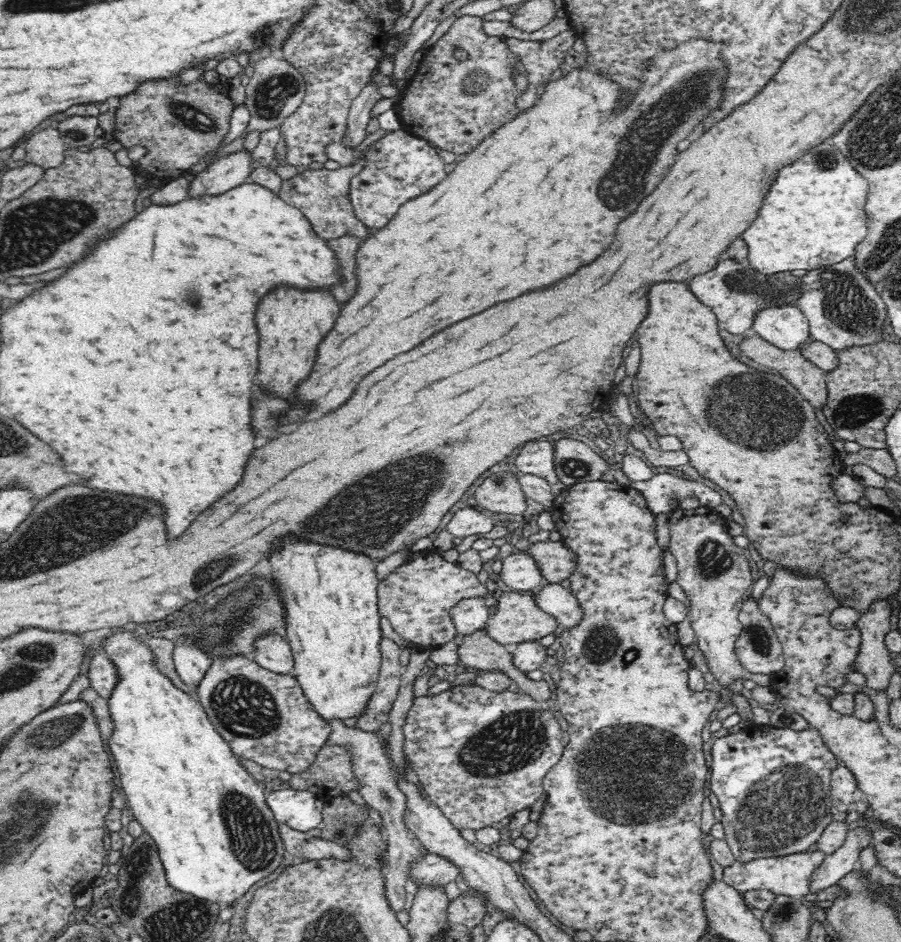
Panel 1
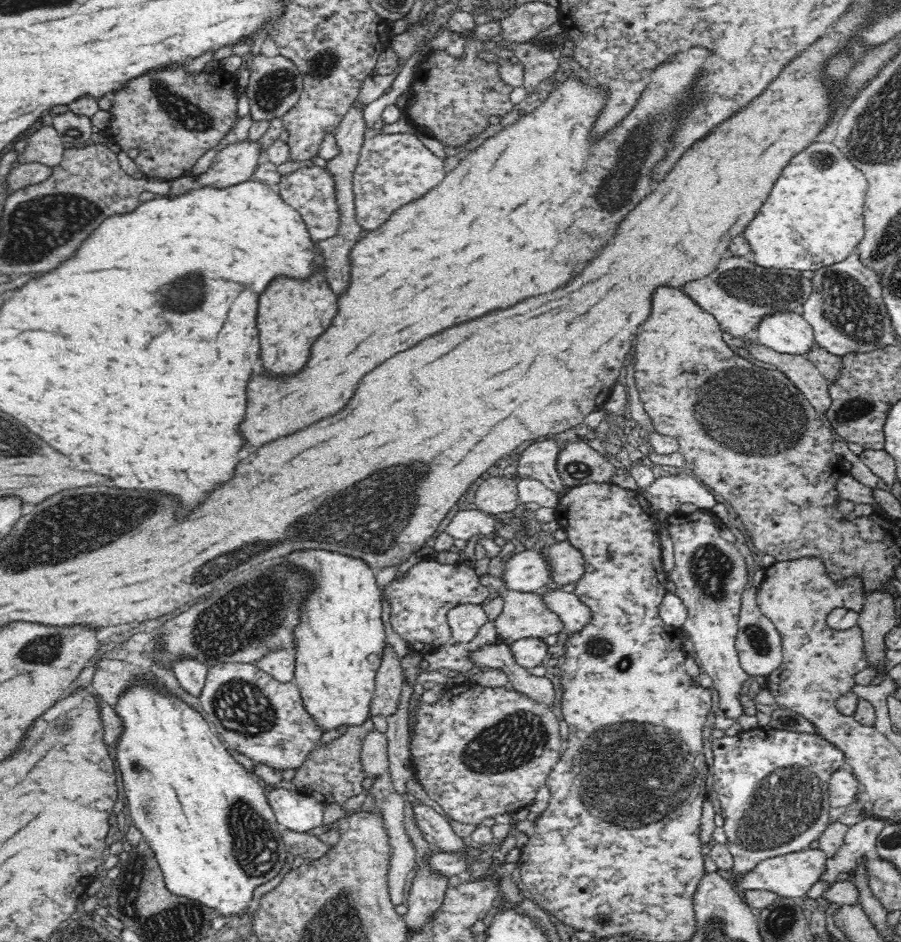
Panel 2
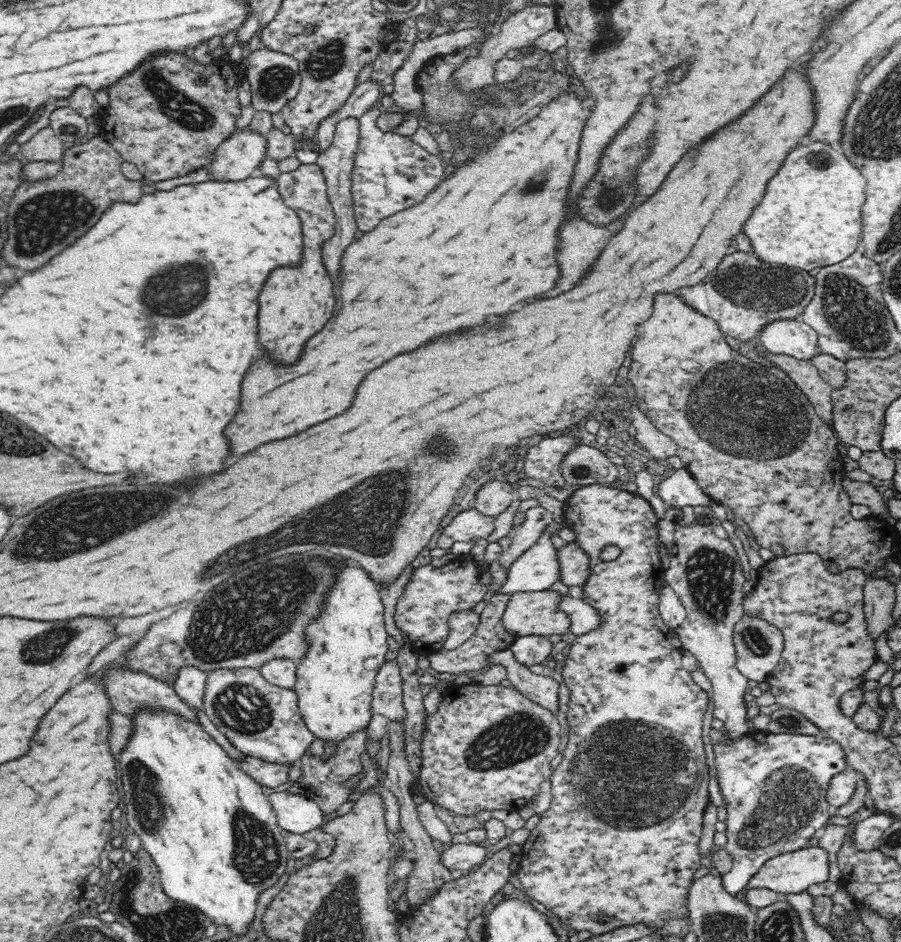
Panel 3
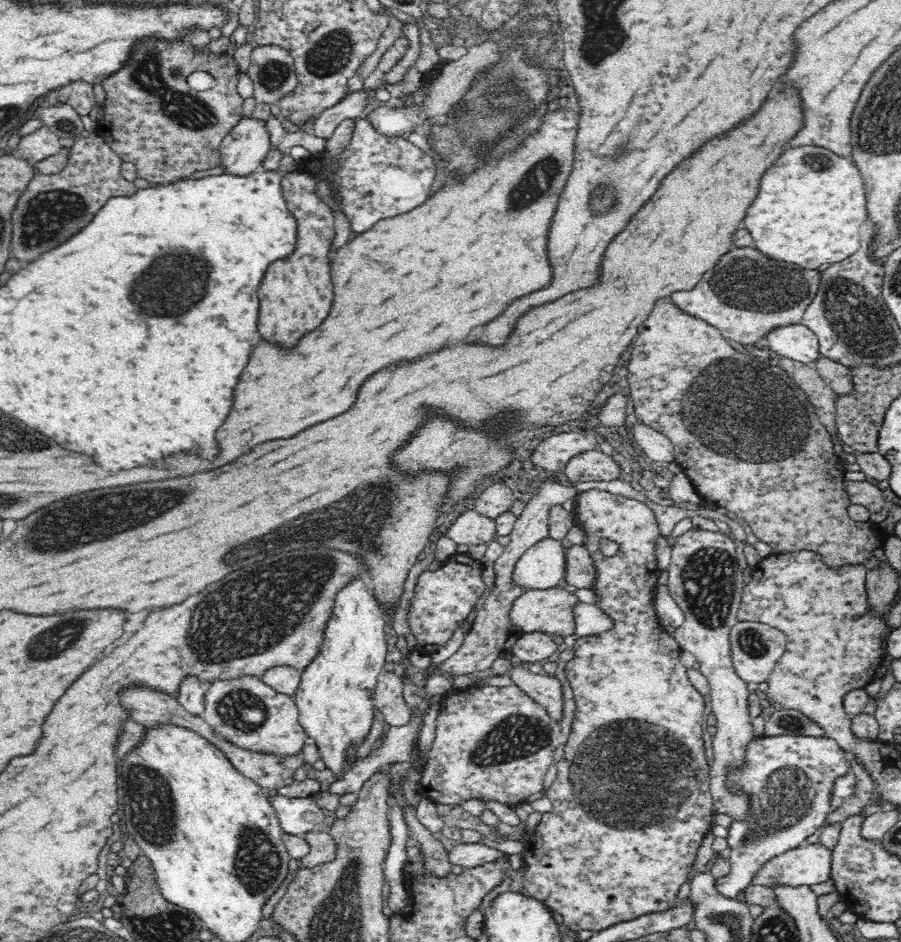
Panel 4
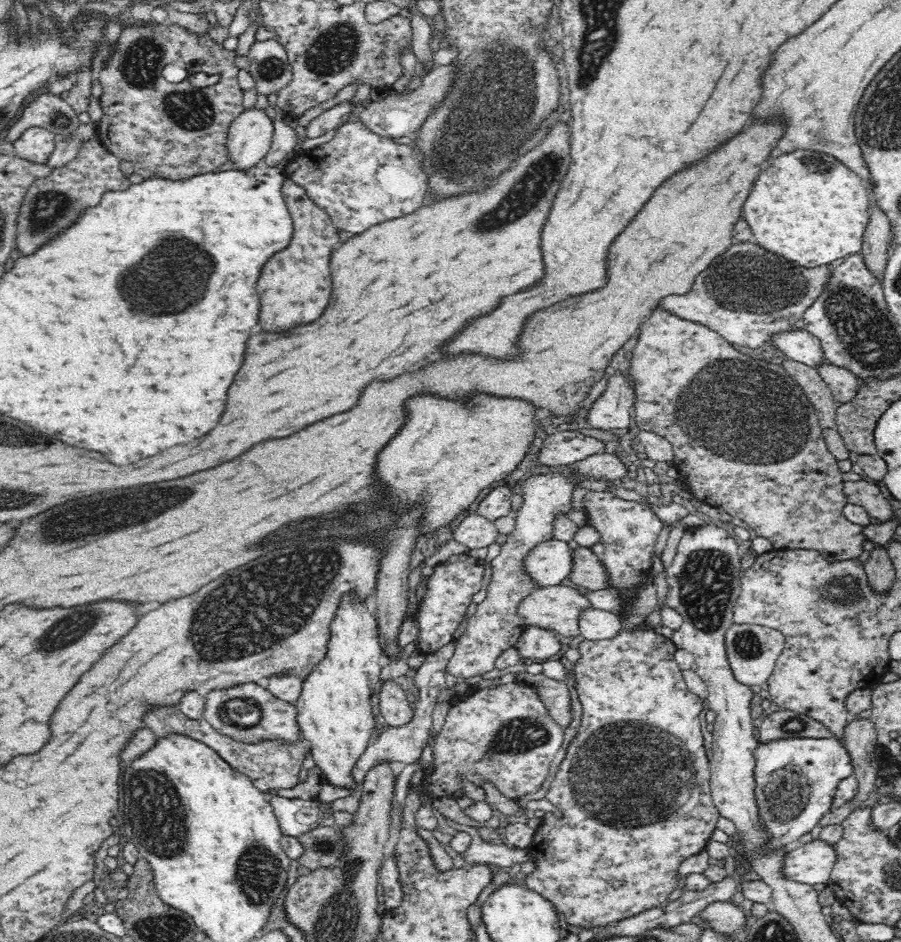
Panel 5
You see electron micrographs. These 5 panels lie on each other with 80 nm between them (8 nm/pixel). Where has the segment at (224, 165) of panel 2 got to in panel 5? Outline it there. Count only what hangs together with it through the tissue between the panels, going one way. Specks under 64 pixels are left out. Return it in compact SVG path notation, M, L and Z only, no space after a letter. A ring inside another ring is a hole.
M256 107L242 111L230 126L226 152L236 170L246 172L262 165L275 133L274 123L264 110Z

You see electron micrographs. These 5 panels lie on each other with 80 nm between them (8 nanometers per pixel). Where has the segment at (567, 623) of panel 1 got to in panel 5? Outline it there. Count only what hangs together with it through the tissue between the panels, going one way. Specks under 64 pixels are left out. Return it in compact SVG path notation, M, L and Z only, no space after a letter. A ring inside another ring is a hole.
M588 607L578 615L578 639L600 640L612 638L622 622L612 611Z

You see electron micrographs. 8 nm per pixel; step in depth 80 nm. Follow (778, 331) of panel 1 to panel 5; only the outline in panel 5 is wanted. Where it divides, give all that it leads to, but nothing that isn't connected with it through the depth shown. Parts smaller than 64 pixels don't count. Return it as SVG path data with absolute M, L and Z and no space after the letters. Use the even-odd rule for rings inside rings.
M805 328L779 331L773 334L769 341L776 350L780 350L790 360L811 367L817 367L820 363L826 361L823 358L820 339Z

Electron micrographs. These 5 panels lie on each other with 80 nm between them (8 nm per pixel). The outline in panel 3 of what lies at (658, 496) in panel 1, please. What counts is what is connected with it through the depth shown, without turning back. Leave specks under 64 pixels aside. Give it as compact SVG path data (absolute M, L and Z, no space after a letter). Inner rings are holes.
M685 468L673 470L656 486L656 494L670 508L683 506L712 506L713 498L698 485L696 479Z

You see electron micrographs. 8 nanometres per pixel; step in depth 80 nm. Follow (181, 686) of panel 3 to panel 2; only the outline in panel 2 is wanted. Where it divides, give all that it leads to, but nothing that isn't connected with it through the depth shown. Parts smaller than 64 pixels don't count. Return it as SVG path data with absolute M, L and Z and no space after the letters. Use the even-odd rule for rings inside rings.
M190 656L176 657L171 662L171 669L180 686L196 697L201 693L209 667L204 662Z

